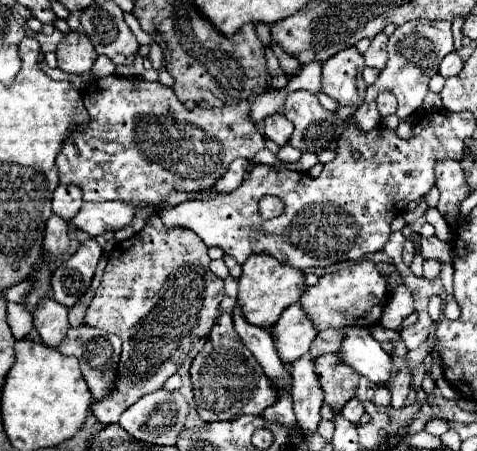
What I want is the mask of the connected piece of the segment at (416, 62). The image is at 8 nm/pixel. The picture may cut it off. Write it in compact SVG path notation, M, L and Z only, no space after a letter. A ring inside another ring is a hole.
M425 19L407 21L405 25L397 27L395 33L389 37L387 51L389 51L387 67L381 71L379 79L367 88L363 105L353 115L353 119L357 119L359 127L363 127L363 129L371 129L371 127L379 125L379 121L381 121L381 117L377 117L377 107L375 107L375 99L381 91L391 91L397 97L397 101L399 101L397 115L401 121L407 119L417 107L421 107L421 103L429 91L427 89L429 79L437 73L437 67L443 61L443 57L453 51L451 23L449 21L425 21Z

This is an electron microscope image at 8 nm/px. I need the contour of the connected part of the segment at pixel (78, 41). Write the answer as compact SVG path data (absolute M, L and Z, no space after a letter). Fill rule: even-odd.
M69 31L67 35L63 35L63 39L59 41L57 49L57 63L59 69L67 71L67 73L85 73L91 71L97 53L93 49L93 43L89 41L87 35L79 33L79 31Z

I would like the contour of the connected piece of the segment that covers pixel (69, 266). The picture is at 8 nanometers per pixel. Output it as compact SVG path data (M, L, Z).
M87 239L79 245L77 253L73 253L65 263L61 263L51 275L51 289L55 301L71 307L83 293L87 285L91 285L95 267L101 259L101 245L97 239Z

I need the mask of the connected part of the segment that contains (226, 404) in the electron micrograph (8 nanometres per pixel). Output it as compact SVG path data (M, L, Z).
M221 313L207 335L207 343L191 365L195 405L203 421L231 421L239 415L261 415L263 409L279 399L277 389L271 385L261 365L237 339L239 335L233 331L231 313Z

